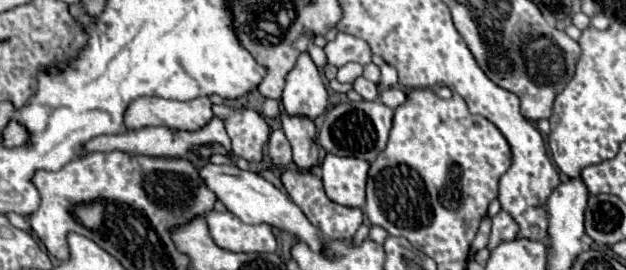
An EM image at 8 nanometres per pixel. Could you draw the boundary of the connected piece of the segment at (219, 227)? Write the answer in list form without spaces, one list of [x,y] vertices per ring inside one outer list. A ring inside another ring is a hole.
[[[208,212],[206,222],[214,242],[230,252],[274,252],[276,238],[268,224],[244,224],[232,212]]]

